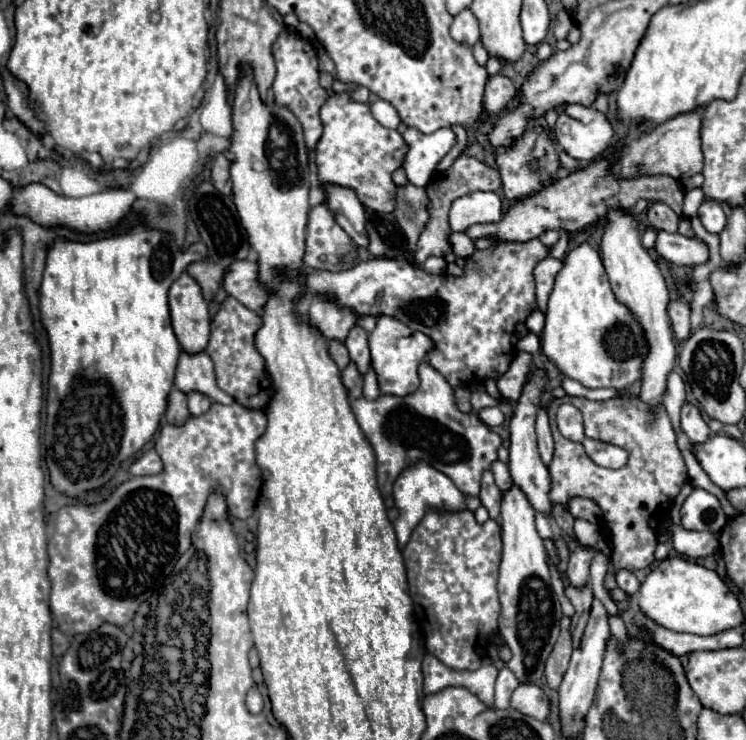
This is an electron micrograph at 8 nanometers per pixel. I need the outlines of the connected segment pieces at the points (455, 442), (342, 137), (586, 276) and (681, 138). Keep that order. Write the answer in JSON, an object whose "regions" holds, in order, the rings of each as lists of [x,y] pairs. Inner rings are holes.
{"regions":[[[[427,361],[419,365],[419,381],[417,391],[405,397],[379,395],[375,401],[367,401],[365,397],[351,401],[359,427],[377,457],[379,491],[383,497],[389,497],[395,479],[405,471],[405,467],[425,461],[447,475],[463,495],[477,497],[481,475],[491,469],[493,461],[497,461],[497,449],[503,439],[475,413],[465,415],[457,409],[451,385]]],[[[349,91],[331,95],[321,109],[321,119],[325,131],[313,155],[313,163],[319,171],[319,183],[353,187],[367,209],[391,213],[395,209],[395,183],[391,173],[401,167],[405,155],[405,141],[401,139],[401,133],[383,127],[371,115],[367,103],[353,103]]],[[[583,243],[577,249],[569,251],[561,271],[557,273],[555,287],[549,297],[545,329],[541,333],[541,349],[565,377],[575,379],[589,389],[611,387],[617,389],[619,395],[625,395],[627,389],[641,377],[641,363],[647,355],[645,335],[641,335],[641,327],[637,327],[637,321],[633,315],[629,315],[629,309],[617,303],[603,269],[601,255],[589,243]]],[[[703,109],[677,115],[649,133],[641,133],[633,139],[627,139],[619,159],[611,163],[611,171],[617,179],[631,179],[631,177],[649,177],[649,175],[669,175],[677,181],[683,181],[703,169],[703,155],[701,155],[701,113]]]]}

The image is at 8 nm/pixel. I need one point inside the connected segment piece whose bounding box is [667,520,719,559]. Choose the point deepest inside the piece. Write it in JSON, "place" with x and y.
{"place":[685,542]}

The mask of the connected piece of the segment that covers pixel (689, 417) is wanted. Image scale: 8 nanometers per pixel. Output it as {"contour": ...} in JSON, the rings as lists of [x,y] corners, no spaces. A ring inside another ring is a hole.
{"contour":[[[685,401],[681,407],[681,427],[687,433],[691,443],[703,443],[711,435],[707,423],[701,417],[699,407],[689,401]]]}

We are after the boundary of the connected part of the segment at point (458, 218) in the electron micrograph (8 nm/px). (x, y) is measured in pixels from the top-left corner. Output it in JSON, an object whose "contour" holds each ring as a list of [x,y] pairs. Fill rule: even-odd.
{"contour":[[[475,191],[459,197],[449,211],[451,231],[465,231],[475,223],[491,223],[501,219],[501,199],[491,191]]]}

